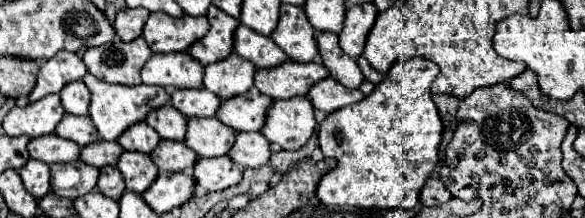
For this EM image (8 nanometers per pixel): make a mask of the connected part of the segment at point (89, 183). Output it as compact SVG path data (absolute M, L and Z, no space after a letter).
M79 163L79 171L81 171L81 183L75 189L57 189L57 187L53 187L53 191L59 197L67 197L67 199L77 199L77 197L83 197L83 195L91 193L95 189L95 185L97 185L99 169L89 167L85 163Z

